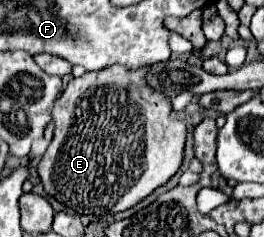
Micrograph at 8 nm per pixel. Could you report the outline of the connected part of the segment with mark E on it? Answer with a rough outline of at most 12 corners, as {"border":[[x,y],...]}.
{"border":[[114,64],[54,102],[44,190],[128,210],[180,168],[186,124]]}

